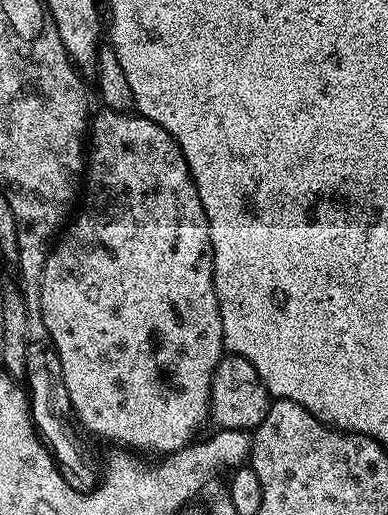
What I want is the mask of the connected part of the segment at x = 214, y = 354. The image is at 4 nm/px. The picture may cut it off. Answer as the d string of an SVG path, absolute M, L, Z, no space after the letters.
M101 110L101 113L98 116L96 113L91 120L91 143L87 148L87 183L83 188L83 200L84 196L85 205L82 206L81 213L73 224L73 236L62 235L52 245L47 262L43 266L39 319L45 323L45 328L49 331L51 348L59 354L63 366L63 379L80 427L85 432L86 430L94 432L95 435L110 440L113 446L120 446L137 454L154 452L154 457L157 458L167 456L194 443L196 436L193 435L196 434L197 427L204 420L210 419L212 378L216 367L227 352L223 318L219 314L219 298L215 294L213 281L211 234L203 202L199 202L197 187L191 178L187 162L171 134L167 134L167 130L163 130L143 115L108 110Z

